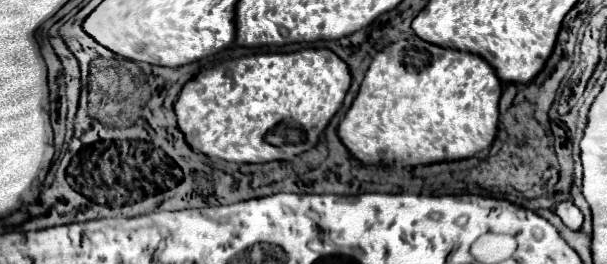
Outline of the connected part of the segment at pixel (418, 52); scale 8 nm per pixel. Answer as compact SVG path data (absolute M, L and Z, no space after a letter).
M418 36L396 40L372 58L360 92L338 126L338 136L350 154L366 164L382 162L386 166L424 166L444 158L470 158L488 148L494 140L502 90L504 86L498 74L478 54L442 48Z

